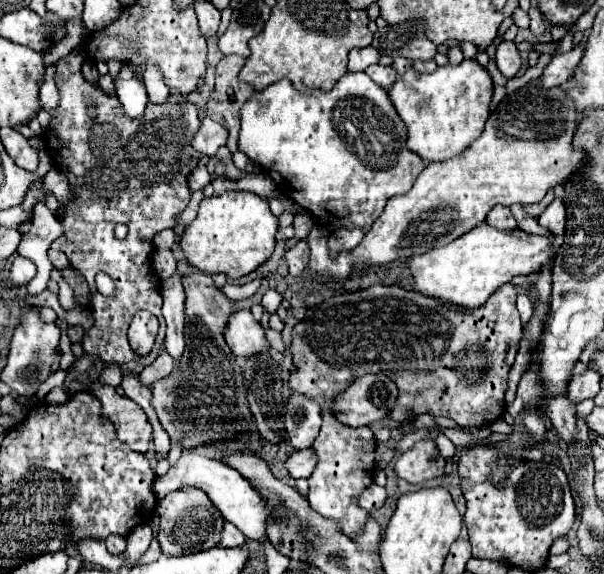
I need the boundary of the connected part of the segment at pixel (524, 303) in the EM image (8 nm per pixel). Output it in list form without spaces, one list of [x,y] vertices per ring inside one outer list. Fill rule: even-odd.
[[[519,295],[517,297],[517,309],[519,309],[519,313],[521,313],[521,323],[523,323],[523,327],[531,321],[531,317],[533,317],[533,303],[531,303],[531,297],[529,295]]]

